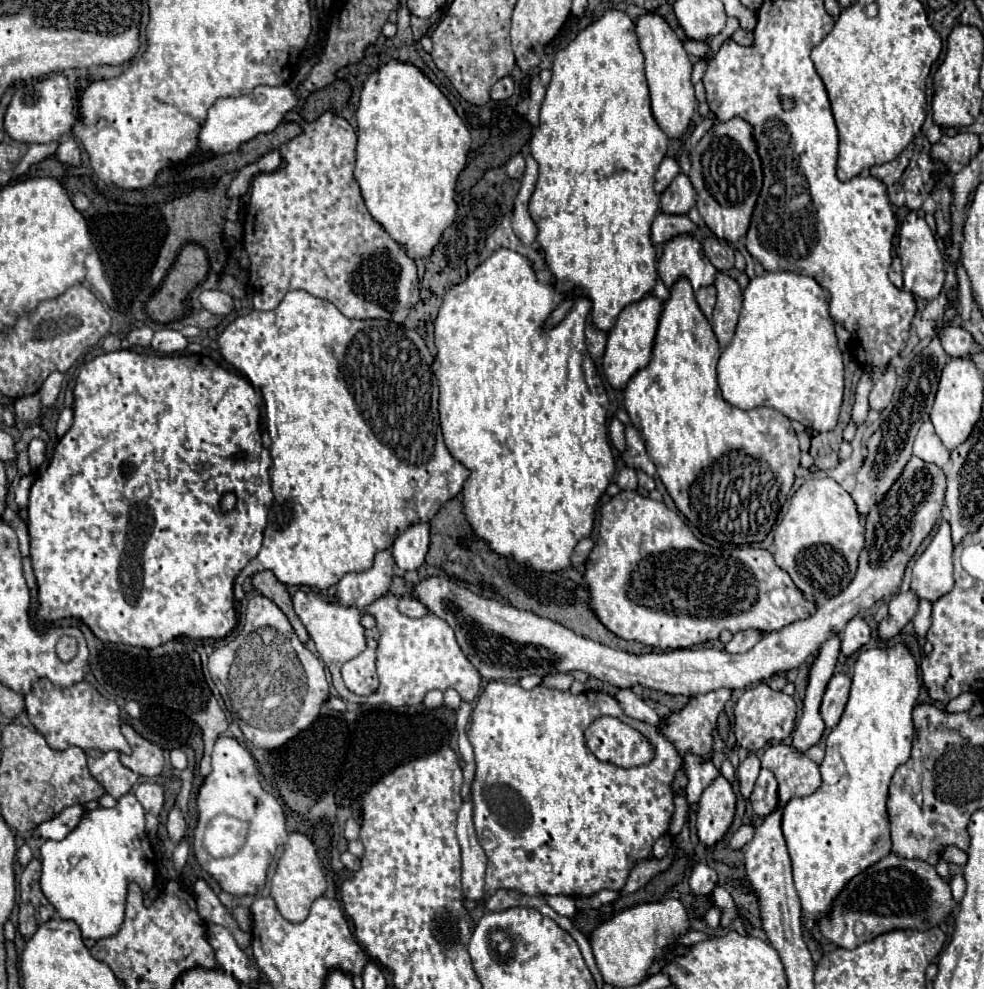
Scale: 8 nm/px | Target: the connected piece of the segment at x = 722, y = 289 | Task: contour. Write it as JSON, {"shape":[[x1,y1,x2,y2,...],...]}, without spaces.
{"shape":[[717,273,715,289,717,289,717,303,713,311,713,331,717,335,719,347,727,349,735,335,743,297,741,297,741,289,737,281,725,273]]}

